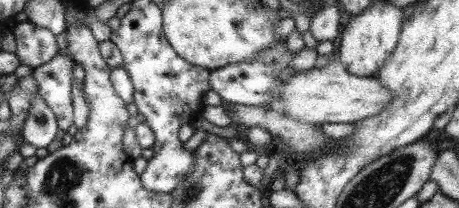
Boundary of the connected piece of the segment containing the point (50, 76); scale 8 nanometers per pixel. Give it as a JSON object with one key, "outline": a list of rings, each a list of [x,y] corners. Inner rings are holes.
{"outline":[[[57,52],[48,62],[31,70],[37,94],[54,114],[57,128],[63,131],[73,124],[70,82],[74,64],[66,54]]]}

